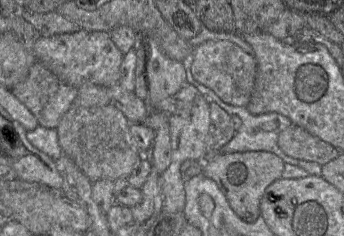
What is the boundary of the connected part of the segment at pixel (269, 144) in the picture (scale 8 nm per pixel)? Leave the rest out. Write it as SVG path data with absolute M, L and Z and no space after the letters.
M193 52L187 55L182 61L185 71L186 71L186 79L187 82L193 86L195 86L200 94L202 94L208 101L217 103L221 108L223 108L230 116L237 115L240 117L242 124L241 127L236 131L233 138L224 145L220 153L233 153L233 152L247 152L247 151L268 151L279 156L284 162L284 171L282 174L282 178L284 179L294 179L294 178L302 178L310 175L306 170L297 166L296 158L290 157L286 155L278 146L278 136L279 133L286 128L292 125L292 121L279 113L271 112L260 115L253 115L249 112L247 107L244 106L233 106L222 101L214 91L210 88L204 86L200 82L198 82L192 74L191 65L194 60Z

